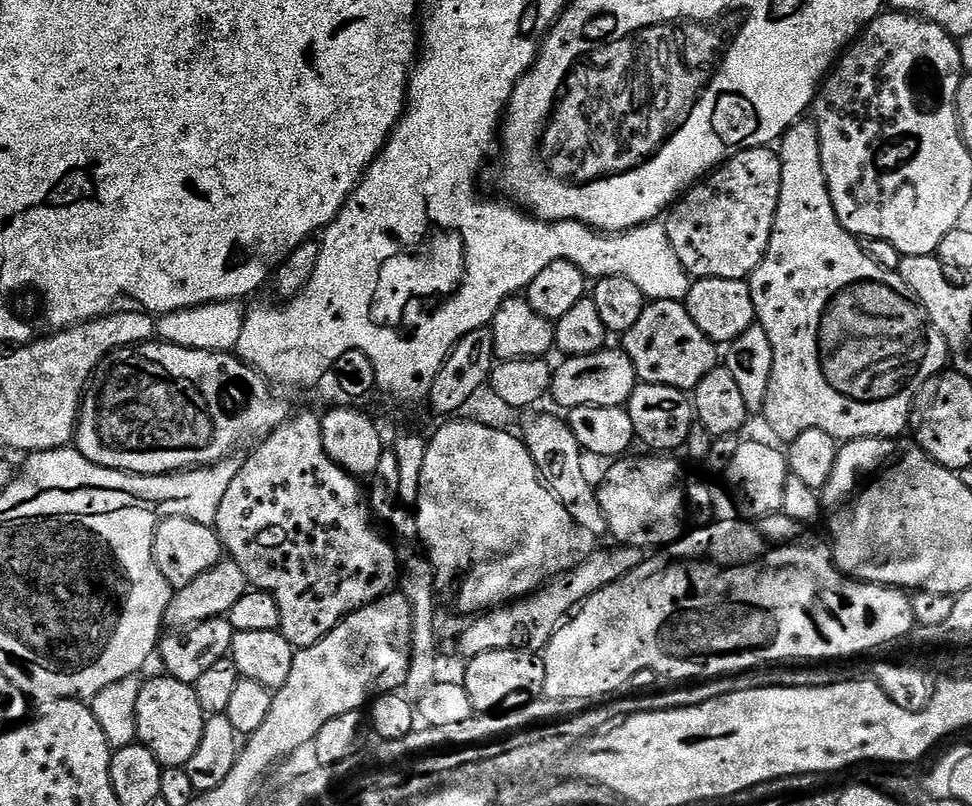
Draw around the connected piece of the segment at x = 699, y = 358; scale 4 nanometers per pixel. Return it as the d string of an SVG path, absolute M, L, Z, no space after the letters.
M679 300L651 301L632 331L623 333L622 340L622 351L634 362L637 381L646 384L674 386L688 392L718 367L717 345L694 326L694 318Z

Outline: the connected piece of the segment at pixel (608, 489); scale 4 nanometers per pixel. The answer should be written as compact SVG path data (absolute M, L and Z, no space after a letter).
M644 454L648 456L629 455L617 459L608 468L604 481L598 484L596 497L602 506L602 514L606 514L608 533L617 545L625 548L641 550L660 550L680 539L685 531L685 489L680 486L680 464L668 454Z

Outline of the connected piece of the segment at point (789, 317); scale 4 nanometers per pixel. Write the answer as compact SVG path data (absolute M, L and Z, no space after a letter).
M801 118L786 129L778 141L778 155L782 166L782 190L778 194L774 230L770 234L770 242L762 262L753 270L748 280L754 298L756 323L762 326L762 330L766 330L766 338L770 338L770 346L774 350L774 370L770 370L770 386L766 390L762 419L768 423L769 430L777 436L775 439L784 440L783 442L791 442L798 438L798 434L806 434L806 430L826 430L826 434L830 434L830 438L837 442L903 437L903 432L909 431L912 408L922 386L926 386L928 380L933 380L949 367L946 338L940 333L938 326L934 326L928 311L924 309L924 303L914 294L914 290L910 290L910 286L906 286L899 271L883 268L874 257L868 255L865 245L857 237L851 236L842 226L842 222L838 222L838 214L830 202L830 190L826 186L822 170L820 139L815 123L811 119Z

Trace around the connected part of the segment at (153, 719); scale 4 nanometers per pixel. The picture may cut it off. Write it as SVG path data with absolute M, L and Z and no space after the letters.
M167 674L153 680L145 679L138 694L136 720L139 743L152 751L154 758L165 768L183 768L194 758L198 742L202 742L205 714L198 706L196 689L186 682L178 682Z

